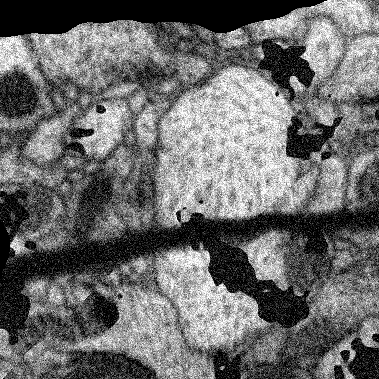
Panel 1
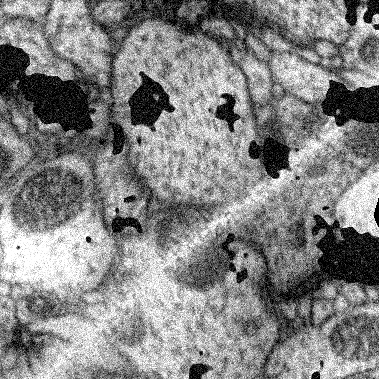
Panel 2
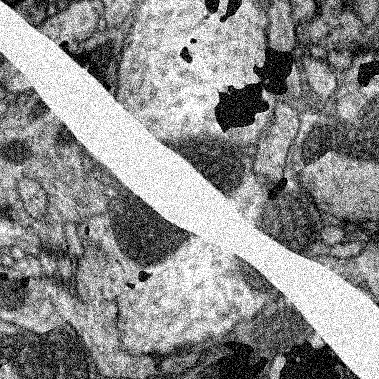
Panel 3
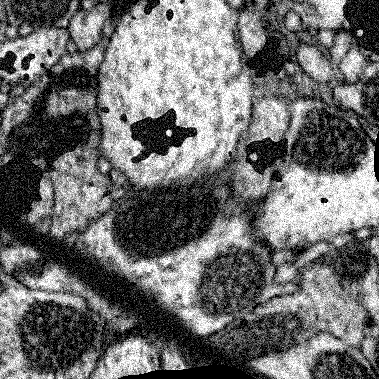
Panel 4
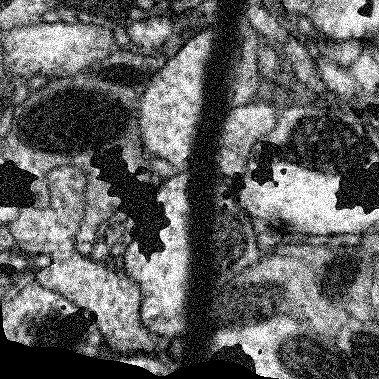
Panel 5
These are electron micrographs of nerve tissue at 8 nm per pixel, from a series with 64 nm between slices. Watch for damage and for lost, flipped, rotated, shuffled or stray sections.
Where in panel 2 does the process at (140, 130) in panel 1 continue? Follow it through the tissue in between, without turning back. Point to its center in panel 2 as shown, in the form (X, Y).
(256, 73)

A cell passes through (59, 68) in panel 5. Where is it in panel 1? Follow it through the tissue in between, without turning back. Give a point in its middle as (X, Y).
(99, 130)

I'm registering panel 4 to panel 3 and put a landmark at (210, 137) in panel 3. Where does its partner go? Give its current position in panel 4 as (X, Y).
(177, 181)

